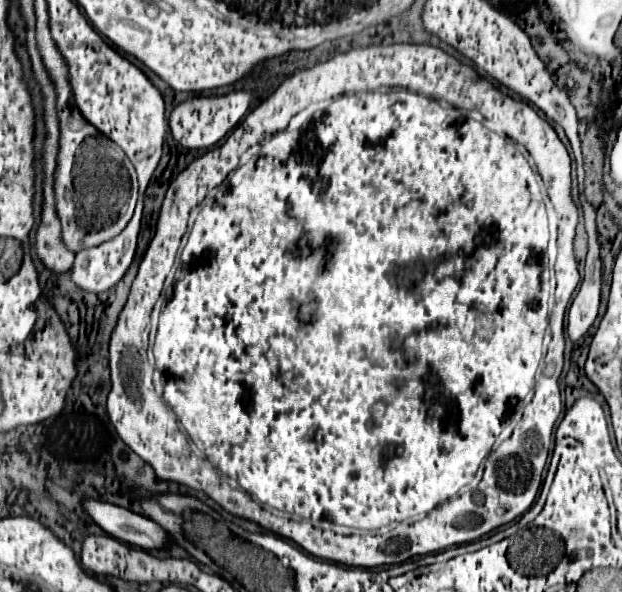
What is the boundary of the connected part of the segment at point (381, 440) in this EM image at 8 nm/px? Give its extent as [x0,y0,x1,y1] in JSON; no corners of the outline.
[107,18,579,568]

